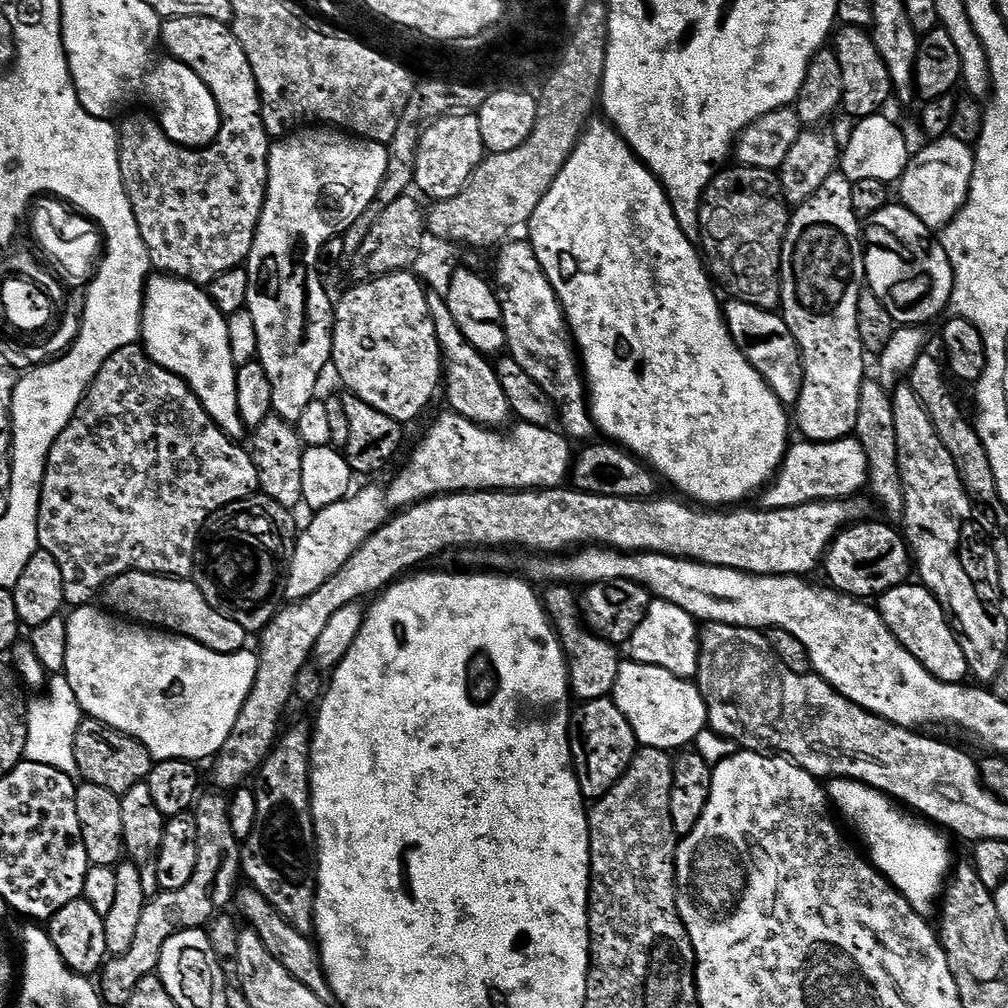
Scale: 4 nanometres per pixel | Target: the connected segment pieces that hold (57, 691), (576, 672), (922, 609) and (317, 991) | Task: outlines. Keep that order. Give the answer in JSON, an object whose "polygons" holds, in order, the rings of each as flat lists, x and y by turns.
{"polygons":[[[56,674,47,681,46,691,41,700,32,700,28,705,28,733,24,760,42,766,54,766,62,774,76,778,80,776,78,762,74,758,74,738,82,719,80,703,74,698,67,676]],[[554,584,545,589,545,592,542,592,544,608,548,611,548,619,552,621,556,637,564,647,564,654,568,657,571,695,580,702,611,697,614,682,618,682,618,670,622,663,621,649,588,628,582,611,581,593,573,585]],[[919,582,899,584,879,597,878,611,894,638,898,638,904,649,914,654,926,671,934,674,934,678,943,684,963,684,969,679,966,654,962,654,960,639,952,629,952,621,944,612,944,607,929,588]],[[251,886,241,887,237,891,234,908,235,904,240,911,239,919,244,919,243,923,252,928,258,934,258,938,262,938,262,946,270,950,270,958,278,958,278,962,282,962,282,966,286,966,286,970,290,970,290,974,294,974,294,978,298,978,298,982,306,986,306,990,312,991,317,998,322,998,322,1002,331,1005,334,997,330,990,330,982,324,973,319,947,309,937,290,927,286,918,282,918,282,914,278,914,278,910,274,910,274,906,270,906,270,902,266,902,266,898,262,898,262,894,258,894,258,890]]]}

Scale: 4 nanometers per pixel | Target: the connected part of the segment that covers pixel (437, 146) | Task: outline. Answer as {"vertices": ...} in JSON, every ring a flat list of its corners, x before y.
{"vertices":[[475,114,443,116,441,120,431,124,426,134,422,134,422,142,416,155,415,191,421,197,429,196,429,201,432,202,449,200,462,194,468,179,472,177,472,171,484,161,485,155,482,126,478,126]]}

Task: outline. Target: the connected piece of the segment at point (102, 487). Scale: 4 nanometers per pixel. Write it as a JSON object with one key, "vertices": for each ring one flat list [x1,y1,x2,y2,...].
{"vertices":[[120,349,102,366,91,395,80,401,76,417,58,434,46,462,38,510,39,551,51,554,58,562,68,606,91,605,110,581,127,572,191,577,192,567,198,564,198,541,206,521,218,510,251,501,251,496,260,492,251,451,215,424,182,377,144,358,140,364,144,376,132,368,124,380,128,401,107,404,100,397,104,388,111,386,112,376,123,370,128,355,129,349]]}

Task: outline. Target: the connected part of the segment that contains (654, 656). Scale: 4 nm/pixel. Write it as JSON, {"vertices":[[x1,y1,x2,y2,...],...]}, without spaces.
{"vertices":[[653,599,646,610,646,618,642,618,638,630,628,639,626,652,631,659,646,666,662,666,662,670,670,670,683,680,692,680,700,665,700,633,698,621,682,606,674,606,674,602]]}

